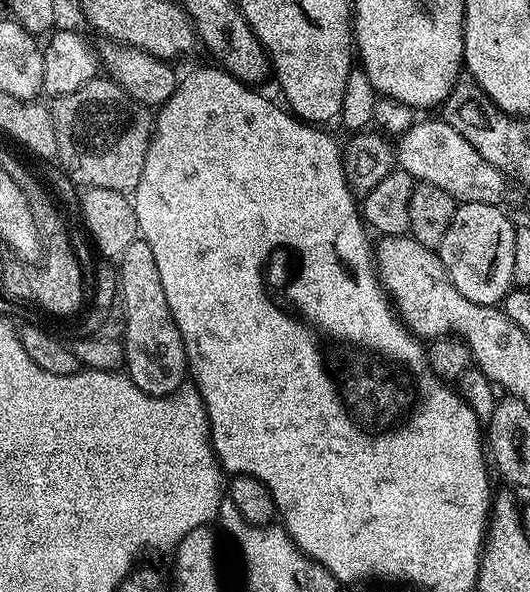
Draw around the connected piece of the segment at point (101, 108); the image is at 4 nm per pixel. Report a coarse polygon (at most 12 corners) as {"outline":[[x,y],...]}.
{"outline":[[105,76],[52,99],[56,161],[132,195],[154,115]]}

